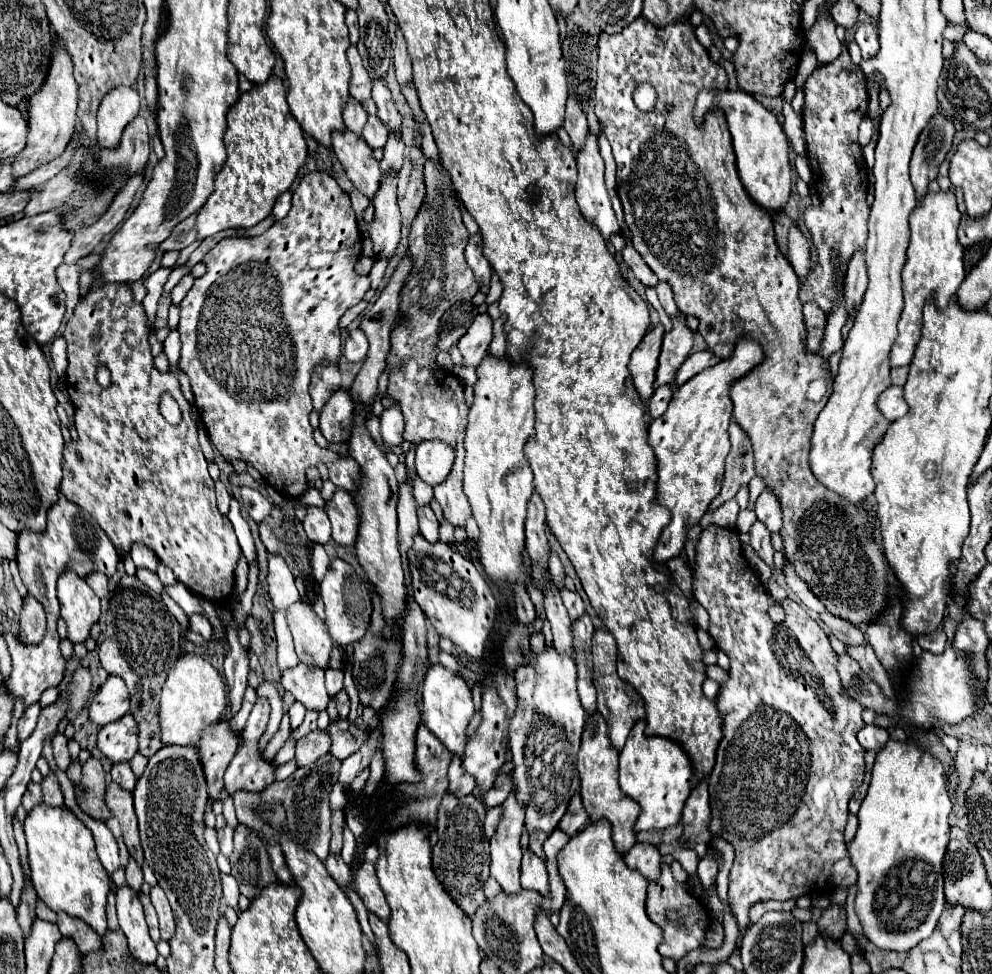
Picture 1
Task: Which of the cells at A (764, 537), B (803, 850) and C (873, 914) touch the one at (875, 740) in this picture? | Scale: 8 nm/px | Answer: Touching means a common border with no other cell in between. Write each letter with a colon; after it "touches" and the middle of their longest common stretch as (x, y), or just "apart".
A: apart
B: touches (858, 740)
C: touches (883, 745)

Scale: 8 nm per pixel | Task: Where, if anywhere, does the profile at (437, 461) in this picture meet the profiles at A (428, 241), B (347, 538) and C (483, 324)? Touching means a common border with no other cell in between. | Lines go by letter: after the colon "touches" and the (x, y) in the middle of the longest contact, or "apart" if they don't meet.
A: touches (446, 443)
B: apart
C: apart

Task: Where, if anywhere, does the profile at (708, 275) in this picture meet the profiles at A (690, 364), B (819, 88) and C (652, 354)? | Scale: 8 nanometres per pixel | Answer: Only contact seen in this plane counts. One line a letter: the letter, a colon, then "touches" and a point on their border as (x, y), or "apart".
A: touches (713, 353)
B: touches (798, 292)
C: apart

